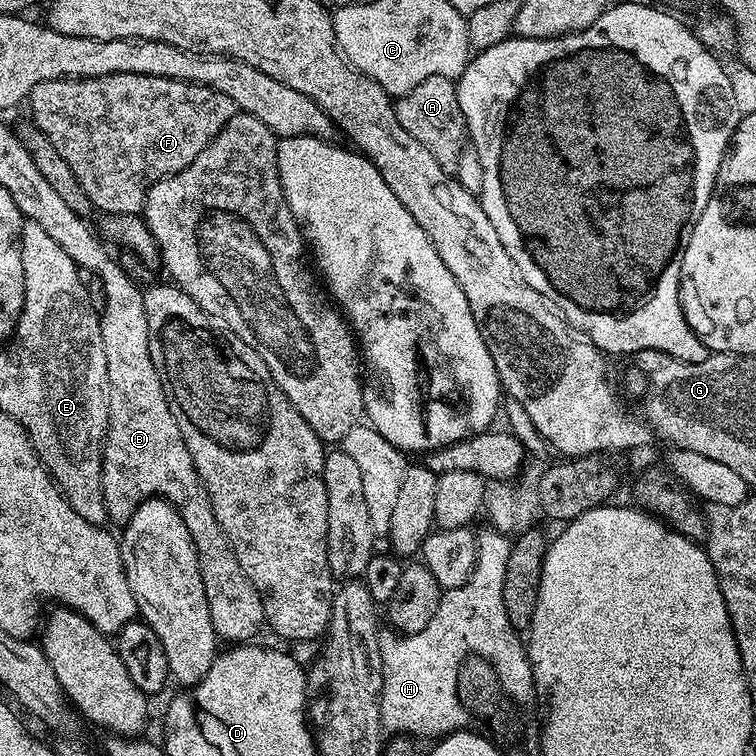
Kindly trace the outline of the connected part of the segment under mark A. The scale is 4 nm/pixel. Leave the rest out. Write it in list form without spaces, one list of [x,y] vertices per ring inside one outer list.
[[[447,76],[426,78],[426,82],[418,82],[414,90],[395,101],[398,122],[415,140],[422,142],[439,164],[449,170],[455,169],[460,155],[466,147],[466,125],[460,109],[460,94],[455,79]]]

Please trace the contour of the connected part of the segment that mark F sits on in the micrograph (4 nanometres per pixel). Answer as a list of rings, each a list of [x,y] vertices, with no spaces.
[[[110,74],[109,76],[86,78],[85,80],[63,79],[38,82],[32,87],[27,103],[32,104],[31,123],[40,128],[42,134],[46,134],[46,138],[50,138],[50,146],[54,146],[54,150],[58,150],[58,154],[62,154],[62,158],[66,158],[66,166],[70,166],[70,170],[74,170],[74,178],[78,178],[78,182],[84,193],[88,195],[93,209],[99,210],[101,208],[102,211],[108,212],[104,214],[117,216],[131,216],[139,213],[144,207],[144,200],[148,196],[148,191],[152,189],[152,185],[157,184],[162,178],[186,170],[186,166],[190,166],[190,162],[194,162],[194,158],[198,158],[198,154],[202,154],[202,150],[206,150],[209,142],[224,129],[226,122],[230,122],[230,118],[238,115],[235,102],[226,98],[226,94],[222,94],[218,90],[208,88],[204,84],[191,84],[186,80],[171,80],[170,78],[147,76],[146,74]]]

